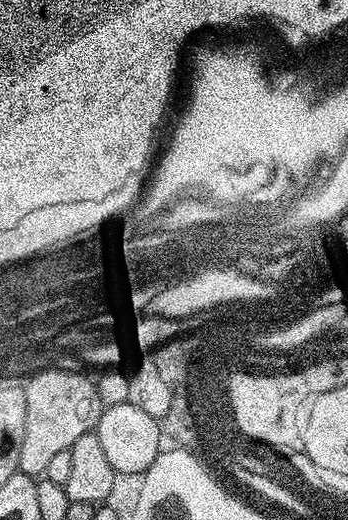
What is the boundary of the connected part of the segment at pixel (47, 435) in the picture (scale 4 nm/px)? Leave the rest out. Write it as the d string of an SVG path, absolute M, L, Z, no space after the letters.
M49 366L34 371L37 373L24 381L27 426L23 426L23 442L19 446L17 466L20 472L34 478L45 473L54 454L69 450L78 438L83 438L83 434L94 431L103 411L96 383L77 372L63 371L67 370Z

